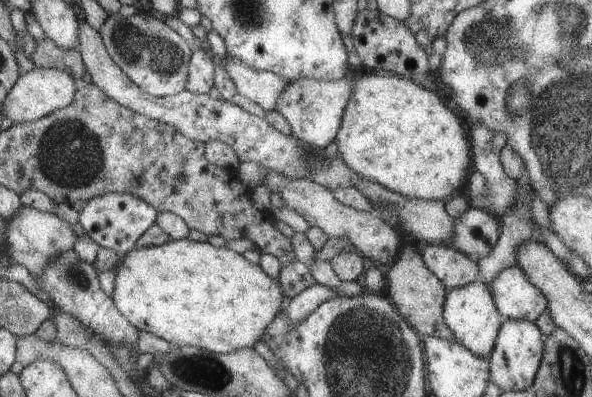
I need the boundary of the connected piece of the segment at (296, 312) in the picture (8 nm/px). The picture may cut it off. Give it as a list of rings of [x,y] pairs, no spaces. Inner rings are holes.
[[[316,282],[313,283],[296,296],[285,301],[283,309],[286,312],[288,324],[290,326],[300,324],[304,318],[312,314],[313,310],[316,310],[317,306],[320,306],[321,302],[326,302],[334,296],[340,297],[334,288],[328,288],[328,286],[322,286]]]

